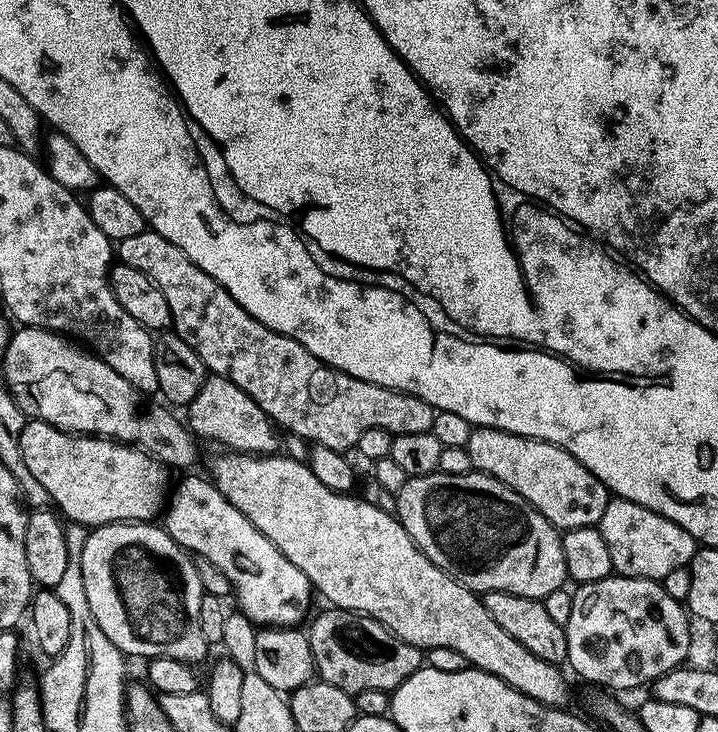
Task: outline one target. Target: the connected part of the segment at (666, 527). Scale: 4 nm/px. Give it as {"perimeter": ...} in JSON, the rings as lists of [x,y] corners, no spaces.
{"perimeter":[[[609,499],[599,525],[606,550],[610,550],[613,573],[643,580],[663,581],[670,570],[687,568],[698,549],[698,542],[682,526],[662,514],[629,500]]]}

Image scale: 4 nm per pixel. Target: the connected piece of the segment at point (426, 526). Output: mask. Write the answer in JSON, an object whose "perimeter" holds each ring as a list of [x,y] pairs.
{"perimeter":[[[475,470],[466,474],[446,474],[439,471],[431,472],[425,476],[409,476],[406,486],[402,486],[402,490],[395,493],[394,500],[396,500],[396,508],[394,507],[396,519],[400,521],[402,527],[410,534],[413,542],[420,547],[422,554],[426,554],[426,558],[430,558],[430,562],[434,562],[442,571],[448,573],[453,580],[457,580],[470,591],[477,594],[509,592],[510,594],[525,596],[531,600],[544,600],[550,594],[561,591],[565,587],[568,580],[568,571],[566,570],[566,558],[562,554],[561,533],[537,508],[530,506],[530,502],[526,502],[510,486],[503,484],[501,480],[496,480],[492,476],[486,476],[484,473]]]}

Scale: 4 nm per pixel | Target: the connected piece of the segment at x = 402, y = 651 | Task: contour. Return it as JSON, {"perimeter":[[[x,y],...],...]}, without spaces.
{"perimeter":[[[328,606],[325,609],[317,616],[315,613],[306,628],[316,676],[323,683],[353,694],[364,690],[391,693],[399,684],[406,682],[410,674],[425,667],[425,649],[398,638],[372,616],[363,616],[345,608]]]}

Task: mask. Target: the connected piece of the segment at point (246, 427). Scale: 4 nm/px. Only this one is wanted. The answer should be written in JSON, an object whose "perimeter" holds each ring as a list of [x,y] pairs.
{"perimeter":[[[205,375],[202,390],[194,394],[194,402],[186,406],[186,412],[189,432],[201,441],[217,440],[224,444],[220,446],[225,449],[246,452],[250,456],[270,456],[281,451],[281,433],[274,427],[271,418],[264,413],[262,406],[258,406],[258,402],[254,402],[254,398],[250,398],[250,394],[246,394],[246,390],[238,390],[238,386],[230,382],[230,378]]]}

